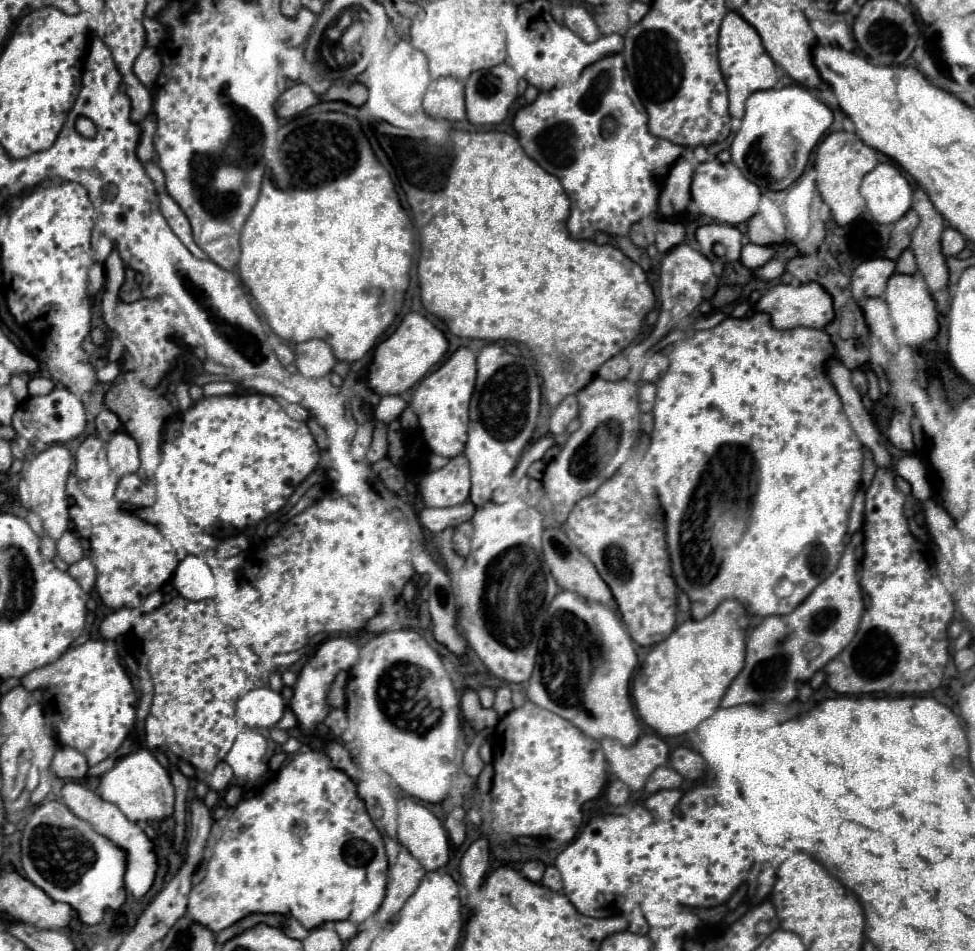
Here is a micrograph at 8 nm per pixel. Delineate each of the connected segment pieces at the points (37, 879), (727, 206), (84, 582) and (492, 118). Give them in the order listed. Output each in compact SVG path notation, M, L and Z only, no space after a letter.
M49 801L33 811L21 837L21 863L27 879L41 887L51 899L69 903L79 913L81 923L101 923L105 909L117 911L125 903L125 853L115 847L107 837L97 833L91 825L77 819L61 801Z
M709 159L699 163L693 171L691 181L691 201L697 205L701 215L707 215L719 223L739 225L757 213L761 191L755 183L747 181L735 163L721 163L719 159Z
M83 557L81 561L73 563L67 571L73 579L77 579L77 583L85 589L85 591L91 591L93 585L95 585L95 567L91 563L89 557Z
M501 63L469 75L465 83L467 119L473 125L499 125L517 97L519 77Z

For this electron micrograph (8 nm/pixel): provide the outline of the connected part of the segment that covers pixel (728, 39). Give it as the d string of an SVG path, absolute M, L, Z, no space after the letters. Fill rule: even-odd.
M727 13L721 31L719 31L719 65L725 75L725 83L729 89L729 113L731 117L741 119L745 113L745 99L763 89L771 89L777 85L777 67L773 59L767 55L761 37L753 25L749 25L741 15Z

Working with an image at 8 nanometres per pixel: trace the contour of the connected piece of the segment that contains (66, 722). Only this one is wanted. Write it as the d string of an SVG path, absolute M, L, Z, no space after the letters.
M89 639L83 645L69 649L57 663L25 675L21 685L49 689L53 693L57 739L61 745L83 753L89 767L113 755L133 731L137 693L121 665L115 641Z

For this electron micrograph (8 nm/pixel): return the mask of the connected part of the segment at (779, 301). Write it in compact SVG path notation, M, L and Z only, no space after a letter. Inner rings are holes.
M803 283L803 285L775 285L767 291L755 305L757 311L765 311L771 315L771 323L775 329L793 329L793 327L813 327L823 329L835 317L833 313L833 299L819 283Z

